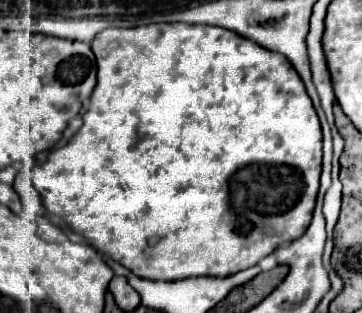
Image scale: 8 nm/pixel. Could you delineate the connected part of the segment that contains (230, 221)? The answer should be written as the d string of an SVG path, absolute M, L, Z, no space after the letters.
M183 22L147 24L137 28L105 28L95 36L91 48L93 54L97 56L99 82L91 94L89 108L83 116L83 126L63 148L51 150L47 162L43 162L41 166L37 164L31 170L31 182L41 194L43 206L47 208L49 214L59 216L65 222L65 226L85 236L97 252L123 264L135 276L139 274L145 280L165 280L165 282L191 276L237 274L249 266L255 266L261 258L269 256L281 242L291 242L305 234L307 226L311 224L315 196L319 190L321 126L301 78L297 76L289 60L285 60L285 56L269 52L231 30L217 26L193 26Z

